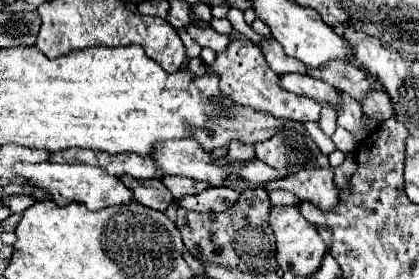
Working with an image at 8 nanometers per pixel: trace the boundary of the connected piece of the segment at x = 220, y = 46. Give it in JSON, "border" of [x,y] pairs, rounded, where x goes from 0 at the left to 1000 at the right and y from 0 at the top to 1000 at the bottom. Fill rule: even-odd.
{"border":[[[458,93],[458,100],[449,100],[444,115],[458,129],[463,151],[473,151],[473,158],[487,165],[487,172],[511,179],[516,194],[530,186],[530,179],[539,172],[539,158],[549,158],[549,143],[554,143],[554,136],[539,129],[539,122],[520,122],[520,115],[511,115],[501,93],[492,93],[492,100]]]}

